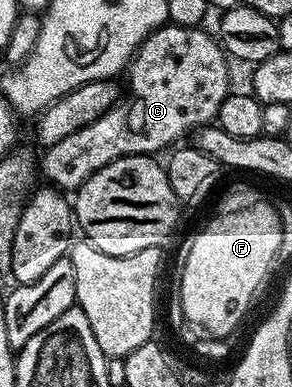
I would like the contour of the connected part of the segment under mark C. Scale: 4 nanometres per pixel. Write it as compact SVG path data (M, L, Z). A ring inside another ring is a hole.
M168 22L149 33L136 52L135 59L125 69L127 88L125 84L125 91L110 110L75 134L69 134L69 138L61 138L61 142L48 144L42 149L43 176L47 179L44 181L60 190L78 190L94 172L117 158L159 154L155 152L178 145L186 132L194 133L208 127L218 117L221 102L225 102L233 85L231 68L227 65L229 57L223 51L222 43L214 35L211 37L203 31L202 27L186 28Z

